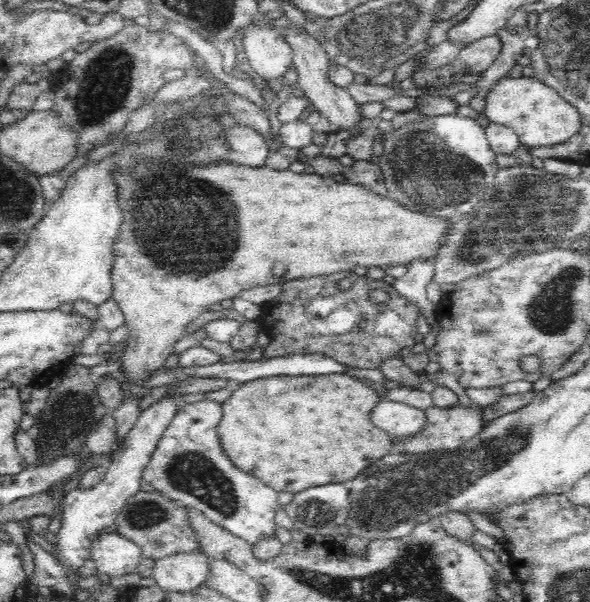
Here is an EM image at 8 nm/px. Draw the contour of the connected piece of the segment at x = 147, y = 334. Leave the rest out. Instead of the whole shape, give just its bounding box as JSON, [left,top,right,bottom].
[111,161,451,381]

